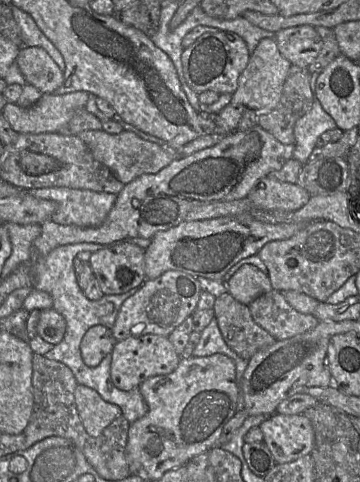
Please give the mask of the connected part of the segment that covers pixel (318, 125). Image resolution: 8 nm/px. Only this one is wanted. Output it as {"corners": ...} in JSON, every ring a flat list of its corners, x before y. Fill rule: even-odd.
{"corners":[[313,73,310,88,313,93,311,109,294,124,295,148,293,158,301,164,308,162,309,156,316,147,316,141,325,131,337,128,333,118,324,111,316,96,316,79,319,73]]}

